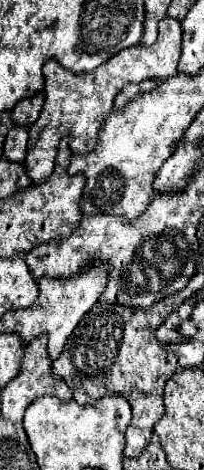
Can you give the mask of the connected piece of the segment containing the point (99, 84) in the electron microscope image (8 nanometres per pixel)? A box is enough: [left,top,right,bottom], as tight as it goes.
[25,17,181,183]

